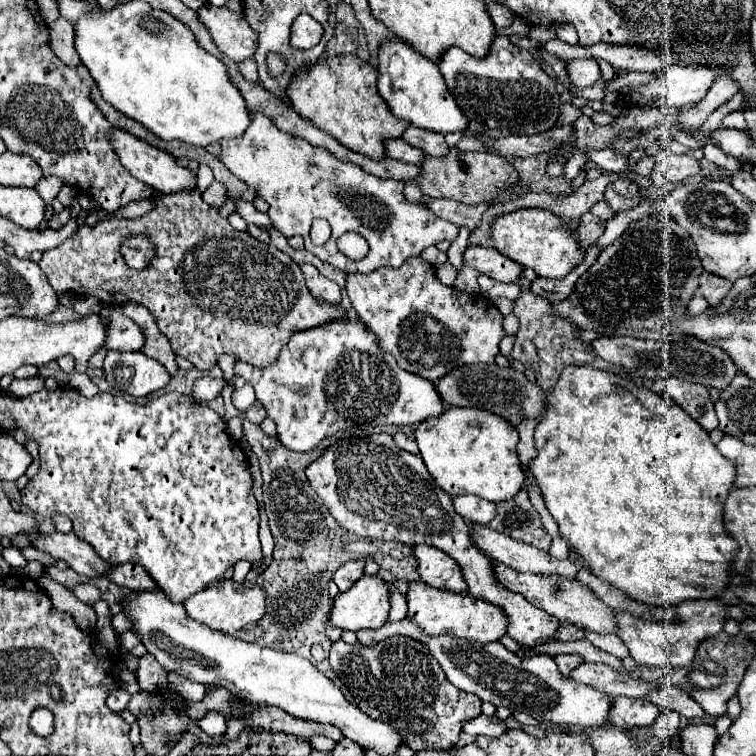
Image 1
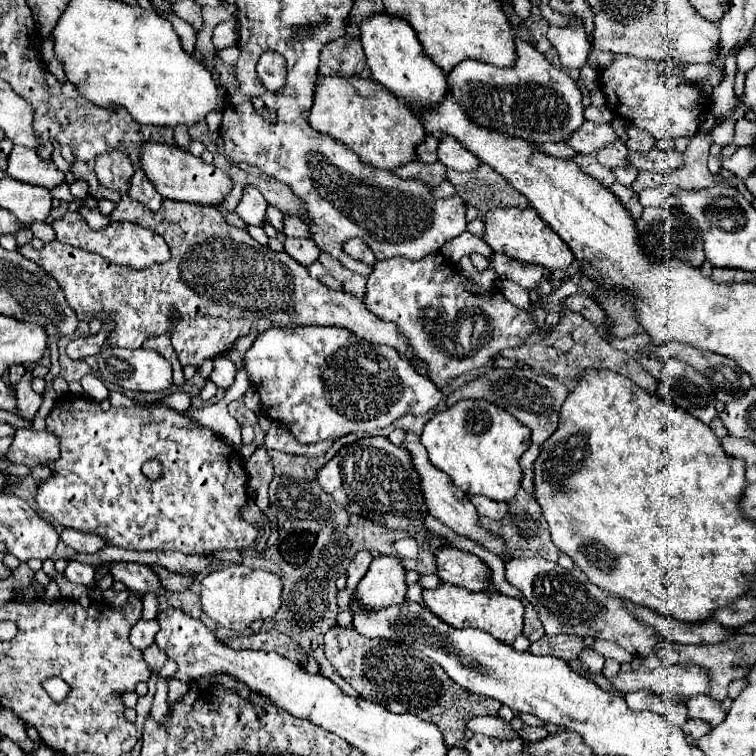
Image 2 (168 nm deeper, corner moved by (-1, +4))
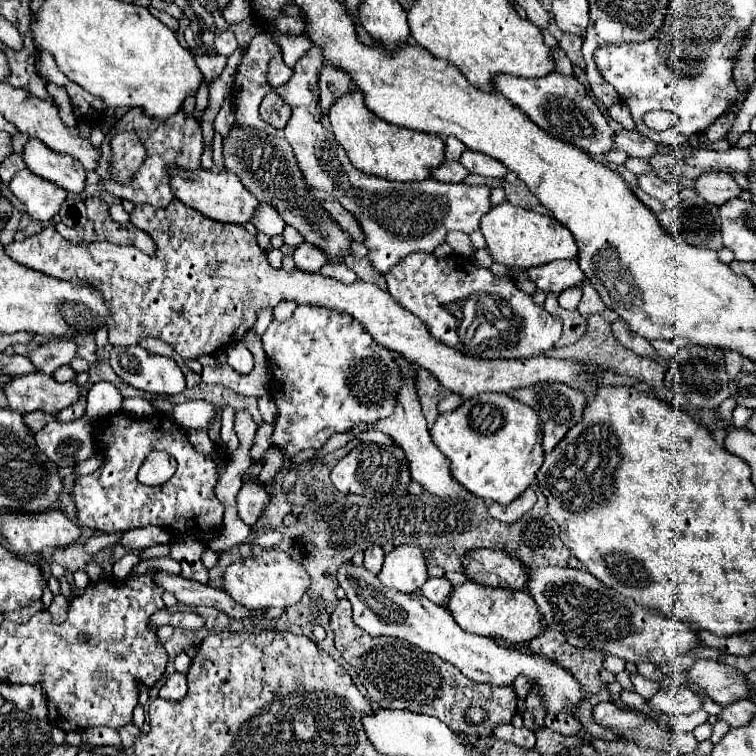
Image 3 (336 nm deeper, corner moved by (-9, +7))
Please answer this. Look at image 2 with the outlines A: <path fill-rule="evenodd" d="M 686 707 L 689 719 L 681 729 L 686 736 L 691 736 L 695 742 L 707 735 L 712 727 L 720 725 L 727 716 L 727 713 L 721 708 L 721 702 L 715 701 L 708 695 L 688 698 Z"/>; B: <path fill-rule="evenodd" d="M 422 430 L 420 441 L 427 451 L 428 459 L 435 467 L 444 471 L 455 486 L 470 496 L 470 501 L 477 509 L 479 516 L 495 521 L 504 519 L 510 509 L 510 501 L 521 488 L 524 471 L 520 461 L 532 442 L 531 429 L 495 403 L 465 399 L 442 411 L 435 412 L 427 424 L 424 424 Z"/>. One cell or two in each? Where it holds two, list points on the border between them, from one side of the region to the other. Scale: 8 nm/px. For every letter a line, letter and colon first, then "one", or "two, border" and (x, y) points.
A: two, border (689, 718), (701, 718), (711, 727)
B: two, border (470, 496), (481, 494), (494, 500), (509, 502)

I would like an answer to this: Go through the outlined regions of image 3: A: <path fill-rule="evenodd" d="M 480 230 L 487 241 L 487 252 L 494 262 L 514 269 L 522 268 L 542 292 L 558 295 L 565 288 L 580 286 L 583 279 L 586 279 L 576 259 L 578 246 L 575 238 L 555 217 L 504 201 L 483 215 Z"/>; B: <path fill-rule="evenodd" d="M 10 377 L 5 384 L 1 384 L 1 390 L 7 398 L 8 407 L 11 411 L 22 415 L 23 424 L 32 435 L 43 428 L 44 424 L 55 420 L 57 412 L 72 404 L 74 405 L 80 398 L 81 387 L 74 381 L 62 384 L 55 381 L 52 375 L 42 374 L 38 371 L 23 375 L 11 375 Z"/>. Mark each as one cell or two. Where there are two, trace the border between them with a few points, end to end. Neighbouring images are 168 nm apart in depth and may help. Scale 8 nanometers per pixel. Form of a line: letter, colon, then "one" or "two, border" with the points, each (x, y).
A: two, border (575, 259), (548, 261), (541, 265), (532, 265), (525, 270)
B: two, border (21, 414), (39, 410), (50, 413), (54, 417)

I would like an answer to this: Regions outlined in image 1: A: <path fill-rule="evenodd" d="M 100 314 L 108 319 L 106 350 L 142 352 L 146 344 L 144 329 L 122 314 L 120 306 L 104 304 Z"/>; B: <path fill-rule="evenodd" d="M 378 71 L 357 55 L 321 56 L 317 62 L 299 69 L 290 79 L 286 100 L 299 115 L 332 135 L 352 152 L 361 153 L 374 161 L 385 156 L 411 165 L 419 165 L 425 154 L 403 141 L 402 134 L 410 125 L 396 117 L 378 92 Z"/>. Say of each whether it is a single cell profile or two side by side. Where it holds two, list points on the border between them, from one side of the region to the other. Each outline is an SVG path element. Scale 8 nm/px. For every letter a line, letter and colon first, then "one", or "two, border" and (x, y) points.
A: one
B: two, border (400, 138), (389, 138), (383, 144), (386, 155)

